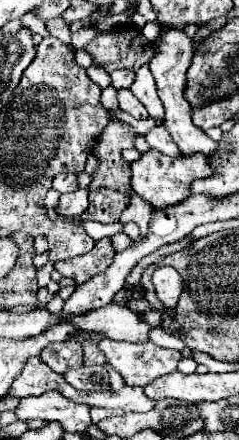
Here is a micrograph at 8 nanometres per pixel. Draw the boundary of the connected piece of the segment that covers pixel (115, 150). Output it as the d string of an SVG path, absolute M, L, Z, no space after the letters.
M110 121L98 138L94 155L98 167L92 173L90 189L108 187L132 197L130 165L122 158L122 151L134 147L134 129L120 121Z

